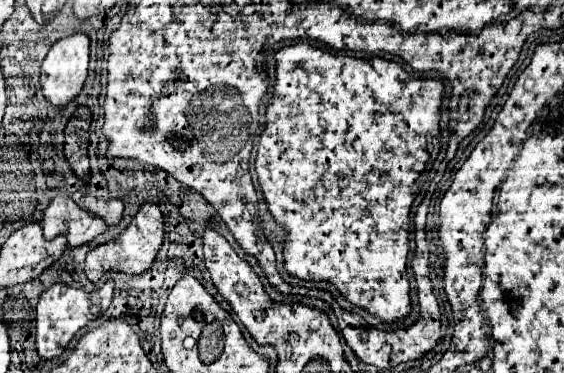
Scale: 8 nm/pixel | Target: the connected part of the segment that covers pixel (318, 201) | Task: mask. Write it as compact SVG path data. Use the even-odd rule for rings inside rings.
M305 41L281 47L275 55L277 59L277 83L275 93L267 103L265 113L265 131L259 137L259 151L255 159L255 171L265 195L265 201L269 205L271 215L279 225L285 229L285 241L283 241L283 257L285 257L285 269L301 279L327 279L337 285L337 289L353 303L359 305L373 315L377 315L381 321L395 321L403 319L411 311L411 299L409 299L409 279L407 279L407 253L409 253L409 211L411 203L415 199L415 193L411 185L419 177L419 173L429 171L438 157L440 140L440 109L443 99L444 85L439 79L427 79L427 77L413 77L409 75L399 63L387 61L382 57L372 55L367 57L354 57L351 55L336 55L327 53L323 49L317 49Z

